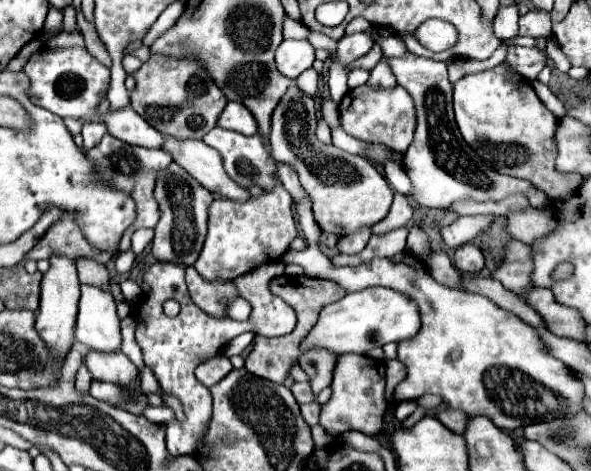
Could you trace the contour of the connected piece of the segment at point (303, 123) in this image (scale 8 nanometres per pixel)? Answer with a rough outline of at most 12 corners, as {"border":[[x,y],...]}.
{"border":[[291,87],[271,155],[297,171],[319,227],[381,221],[393,189],[369,159],[319,145],[315,101]]}

